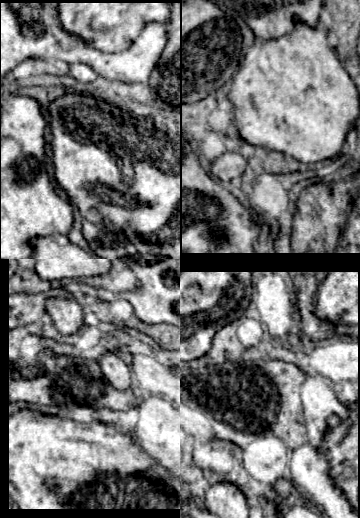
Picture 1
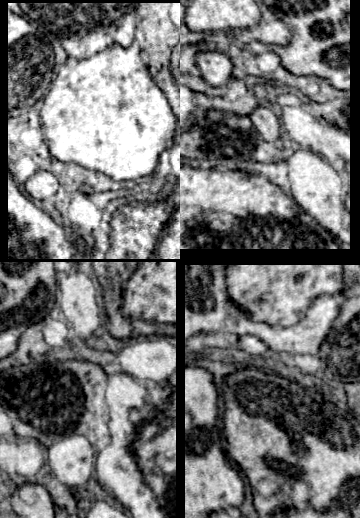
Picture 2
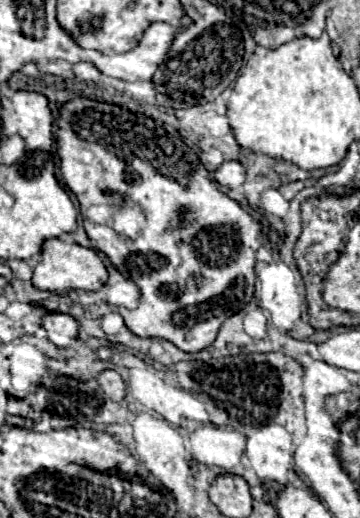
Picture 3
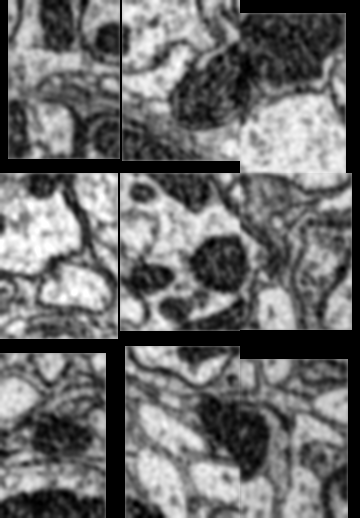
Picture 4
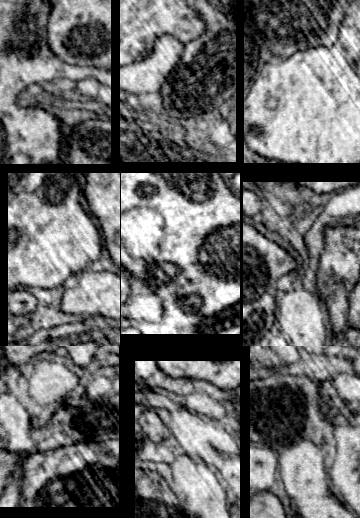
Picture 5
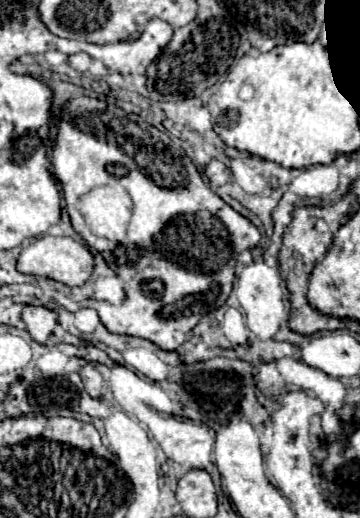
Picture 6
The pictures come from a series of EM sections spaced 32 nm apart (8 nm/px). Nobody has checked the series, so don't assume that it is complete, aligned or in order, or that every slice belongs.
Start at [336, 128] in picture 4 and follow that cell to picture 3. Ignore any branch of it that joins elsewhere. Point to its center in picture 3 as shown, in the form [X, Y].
[296, 104]

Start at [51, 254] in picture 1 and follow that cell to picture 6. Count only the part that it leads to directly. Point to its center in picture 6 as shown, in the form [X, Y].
[65, 260]

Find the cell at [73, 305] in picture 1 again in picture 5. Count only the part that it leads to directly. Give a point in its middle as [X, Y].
[82, 346]

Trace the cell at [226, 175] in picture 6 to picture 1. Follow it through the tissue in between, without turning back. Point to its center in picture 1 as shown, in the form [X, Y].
[231, 166]

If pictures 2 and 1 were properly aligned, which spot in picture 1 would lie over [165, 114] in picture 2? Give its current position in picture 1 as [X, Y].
[354, 97]

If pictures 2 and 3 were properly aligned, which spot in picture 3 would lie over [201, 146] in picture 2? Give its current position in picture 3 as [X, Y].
[44, 405]

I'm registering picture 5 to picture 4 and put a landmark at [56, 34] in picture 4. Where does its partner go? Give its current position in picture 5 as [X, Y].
[27, 41]

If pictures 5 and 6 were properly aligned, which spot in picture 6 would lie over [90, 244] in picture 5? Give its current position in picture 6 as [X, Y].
[49, 206]

